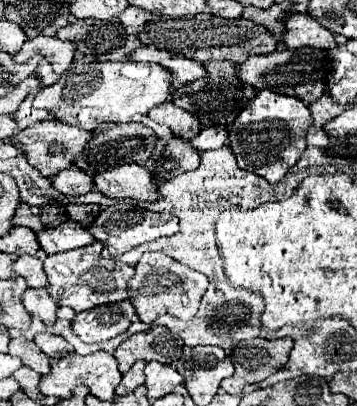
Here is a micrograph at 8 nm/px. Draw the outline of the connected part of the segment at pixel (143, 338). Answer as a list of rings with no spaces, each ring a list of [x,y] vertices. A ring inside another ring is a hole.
[[[151,326],[147,332],[133,334],[125,342],[121,342],[113,356],[119,364],[119,372],[125,374],[137,360],[173,364],[175,360],[179,360],[181,352],[183,340],[179,336],[173,336],[165,326]]]

